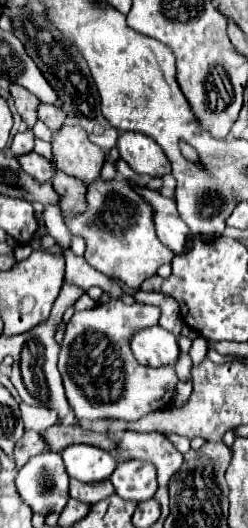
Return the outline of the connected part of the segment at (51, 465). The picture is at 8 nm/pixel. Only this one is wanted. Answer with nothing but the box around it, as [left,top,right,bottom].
[17,452,69,512]

